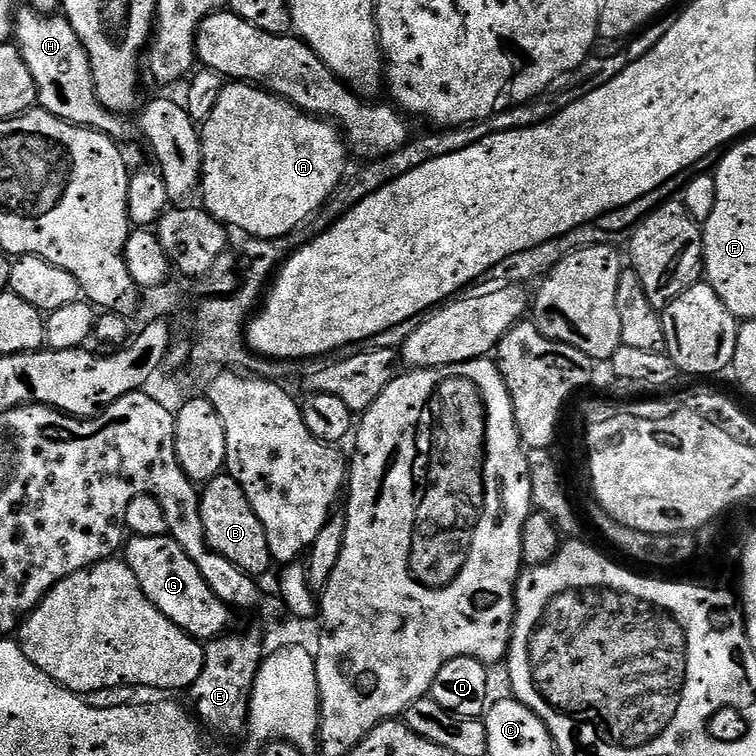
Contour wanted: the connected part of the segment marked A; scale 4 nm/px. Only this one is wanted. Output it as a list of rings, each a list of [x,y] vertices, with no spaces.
[[[247,82],[223,85],[213,112],[202,124],[200,153],[204,160],[198,188],[204,191],[204,211],[229,229],[237,228],[245,237],[260,240],[282,239],[294,226],[310,218],[340,187],[345,179],[344,163],[350,160],[345,137],[337,125],[310,116],[295,104]]]

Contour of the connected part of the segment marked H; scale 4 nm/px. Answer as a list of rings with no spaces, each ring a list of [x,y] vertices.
[[[30,6],[21,7],[15,13],[14,40],[34,78],[39,107],[80,128],[93,128],[95,132],[104,132],[111,140],[124,142],[128,136],[128,124],[124,121],[127,119],[98,102],[96,91],[92,89],[90,58],[67,19],[34,11]]]

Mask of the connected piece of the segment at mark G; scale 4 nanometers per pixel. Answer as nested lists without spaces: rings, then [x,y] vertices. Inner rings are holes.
[[[167,535],[132,536],[129,541],[126,563],[130,570],[134,570],[134,578],[138,578],[146,598],[150,598],[150,602],[154,602],[154,606],[174,622],[174,626],[201,642],[215,640],[229,631],[228,605],[220,601],[210,586],[206,586],[206,578],[198,574],[198,566],[186,558],[186,550],[182,550],[176,540]]]

